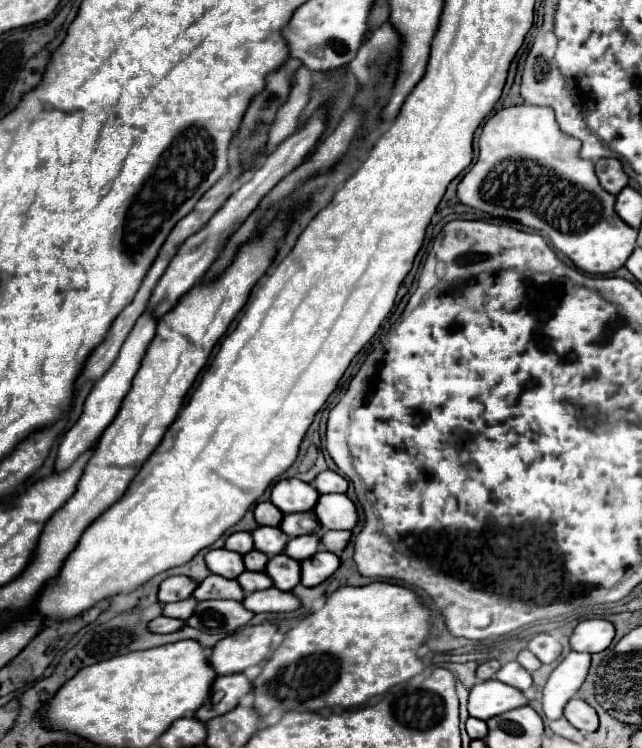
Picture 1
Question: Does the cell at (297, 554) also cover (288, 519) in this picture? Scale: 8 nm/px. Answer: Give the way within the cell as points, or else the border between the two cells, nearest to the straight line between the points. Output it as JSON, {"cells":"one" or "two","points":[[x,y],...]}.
{"cells":"two","points":[[290,538],[304,536],[307,534],[319,533]]}

